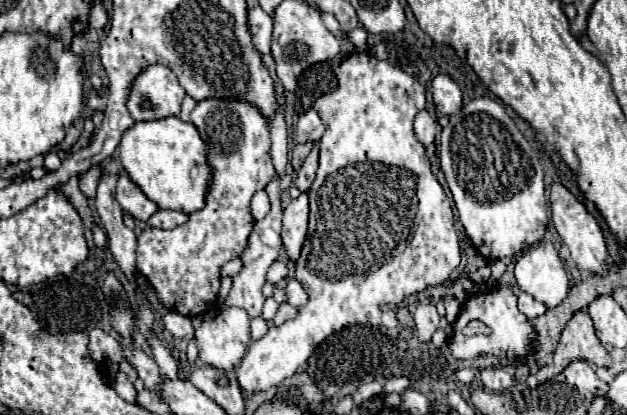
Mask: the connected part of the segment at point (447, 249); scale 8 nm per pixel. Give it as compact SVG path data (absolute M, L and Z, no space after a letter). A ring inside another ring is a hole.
M370 52L350 54L334 74L338 88L314 102L326 130L320 138L320 166L308 190L310 228L306 246L296 262L296 280L306 288L310 300L294 320L272 326L266 336L250 344L238 366L238 384L246 394L266 392L290 378L298 368L306 366L306 360L324 338L348 324L396 326L394 310L406 296L450 280L452 270L460 264L450 198L434 178L426 150L412 132L414 116L424 108L424 86Z

